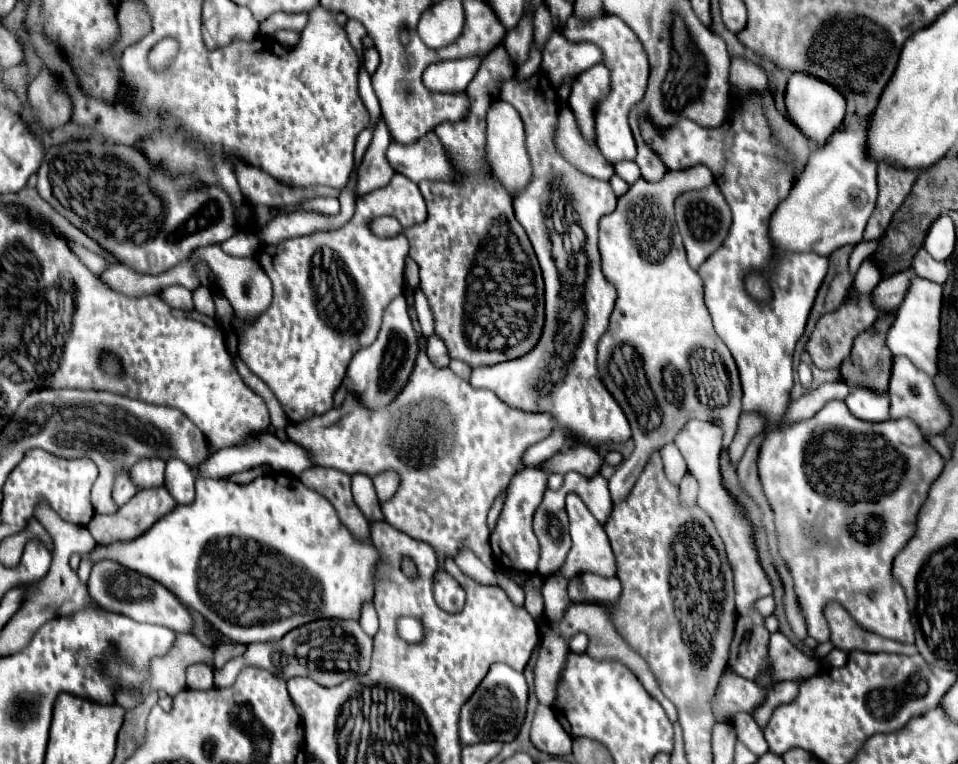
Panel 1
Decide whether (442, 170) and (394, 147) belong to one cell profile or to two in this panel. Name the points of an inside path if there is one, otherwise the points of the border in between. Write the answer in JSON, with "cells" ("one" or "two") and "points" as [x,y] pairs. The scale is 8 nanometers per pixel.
{"cells":"one","points":[[424,167]]}

